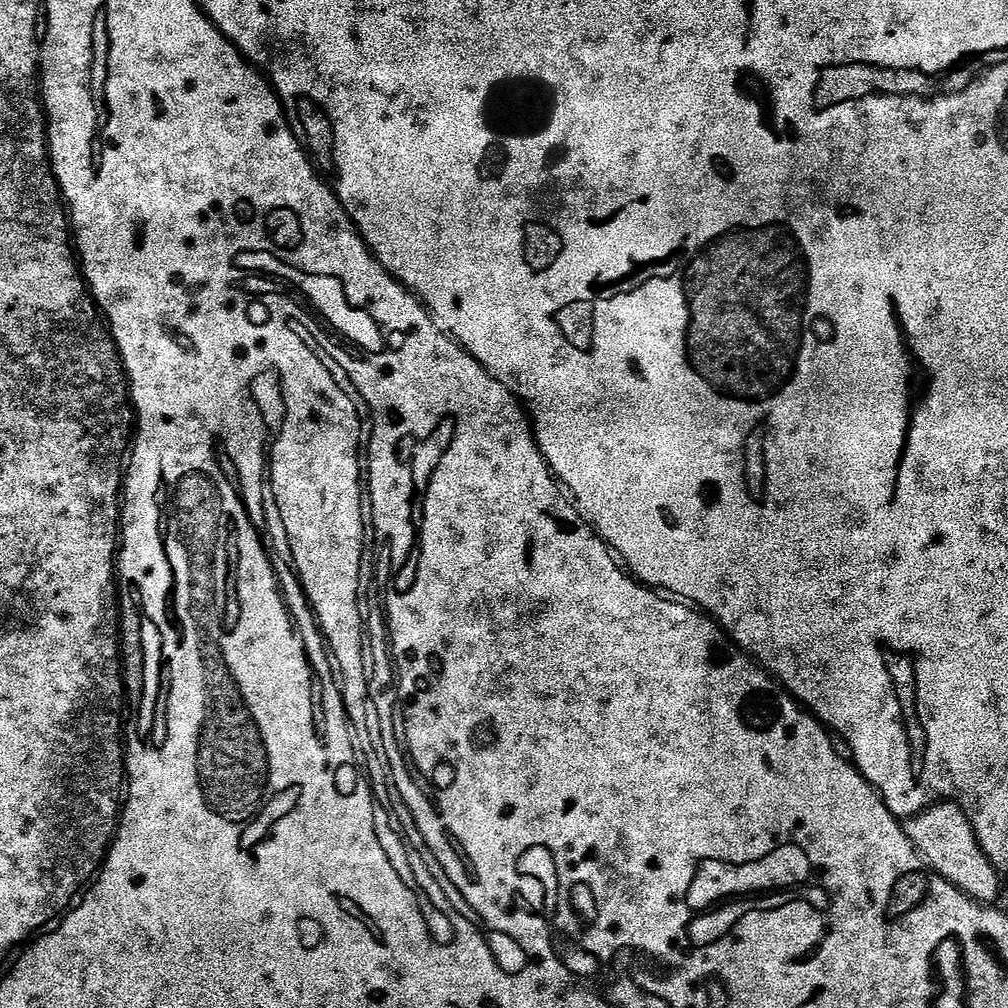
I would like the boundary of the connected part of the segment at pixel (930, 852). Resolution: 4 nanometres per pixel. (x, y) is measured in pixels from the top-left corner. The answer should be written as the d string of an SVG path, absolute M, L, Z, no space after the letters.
M940 801L918 815L903 821L904 832L933 871L962 889L973 900L983 904L995 903L1000 894L1002 878L981 849L968 816L955 801Z

